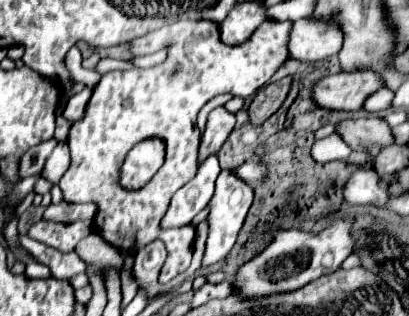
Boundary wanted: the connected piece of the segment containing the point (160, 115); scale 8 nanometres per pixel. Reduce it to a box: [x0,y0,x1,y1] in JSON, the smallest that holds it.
[60,19,292,283]

